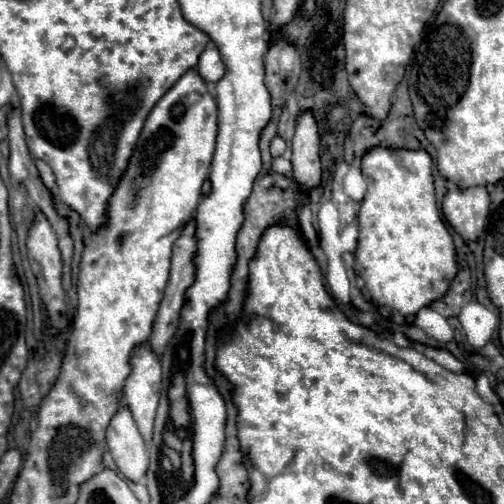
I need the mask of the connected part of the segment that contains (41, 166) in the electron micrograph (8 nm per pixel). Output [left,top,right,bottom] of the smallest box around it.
[36,161,54,193]

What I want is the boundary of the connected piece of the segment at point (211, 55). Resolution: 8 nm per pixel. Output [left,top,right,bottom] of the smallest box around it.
[198,41,224,83]

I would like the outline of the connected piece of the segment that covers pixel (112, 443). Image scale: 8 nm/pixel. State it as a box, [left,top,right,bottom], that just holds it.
[106,405,148,483]

